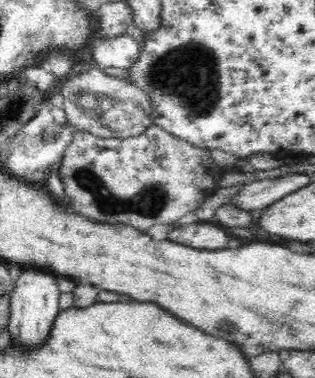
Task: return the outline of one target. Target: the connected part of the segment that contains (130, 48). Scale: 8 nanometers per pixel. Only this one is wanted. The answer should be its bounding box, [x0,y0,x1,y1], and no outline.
[92,33,141,69]

